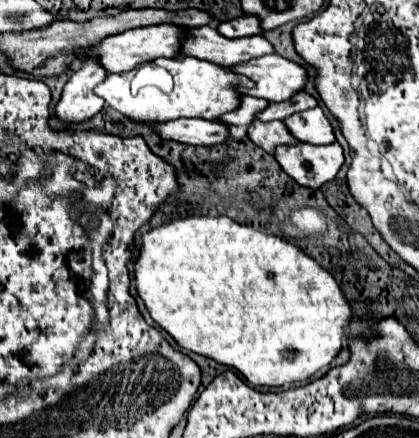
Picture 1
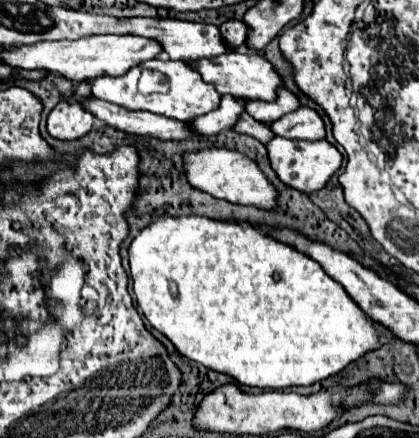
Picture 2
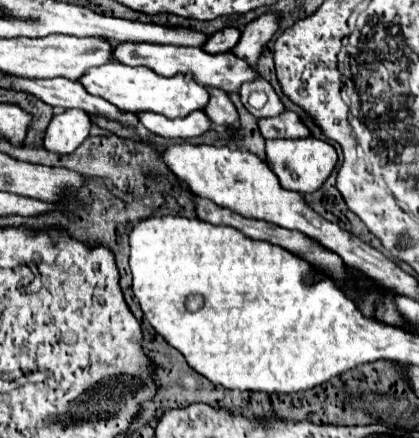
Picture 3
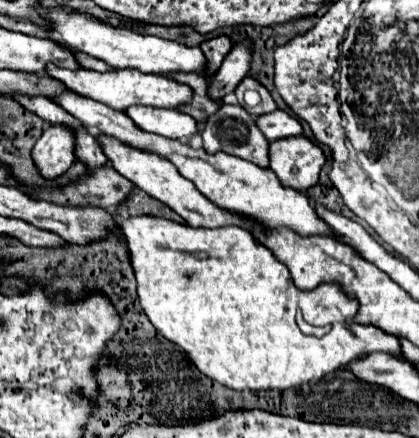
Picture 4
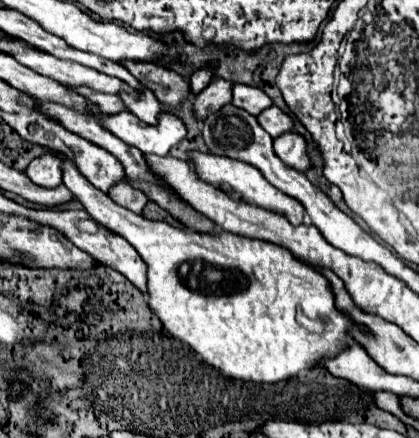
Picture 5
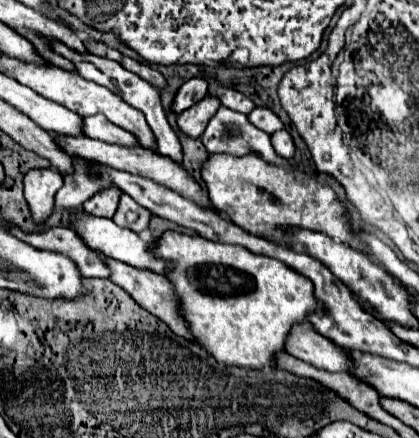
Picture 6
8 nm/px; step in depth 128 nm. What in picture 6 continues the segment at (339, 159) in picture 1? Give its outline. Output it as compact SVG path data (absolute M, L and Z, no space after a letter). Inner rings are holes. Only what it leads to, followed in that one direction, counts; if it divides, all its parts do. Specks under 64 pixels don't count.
M280 130L280 132L274 132L270 138L272 138L272 146L274 146L276 154L286 158L286 160L292 160L292 156L294 156L294 142L292 142L290 134L286 130Z

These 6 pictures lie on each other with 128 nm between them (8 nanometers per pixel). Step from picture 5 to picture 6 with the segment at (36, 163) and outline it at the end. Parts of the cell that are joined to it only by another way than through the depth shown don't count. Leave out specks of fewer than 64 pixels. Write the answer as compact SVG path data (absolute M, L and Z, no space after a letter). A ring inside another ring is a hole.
M30 170L24 176L24 196L34 224L44 224L54 212L54 196L62 186L62 176L52 170Z

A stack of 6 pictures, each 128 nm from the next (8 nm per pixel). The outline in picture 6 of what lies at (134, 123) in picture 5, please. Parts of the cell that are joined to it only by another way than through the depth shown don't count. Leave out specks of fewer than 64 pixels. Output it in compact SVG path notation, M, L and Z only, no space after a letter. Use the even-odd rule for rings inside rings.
M88 116L84 118L84 136L98 138L108 144L120 144L120 146L138 146L136 138L122 130L120 126L114 126L112 122L104 120L104 116Z

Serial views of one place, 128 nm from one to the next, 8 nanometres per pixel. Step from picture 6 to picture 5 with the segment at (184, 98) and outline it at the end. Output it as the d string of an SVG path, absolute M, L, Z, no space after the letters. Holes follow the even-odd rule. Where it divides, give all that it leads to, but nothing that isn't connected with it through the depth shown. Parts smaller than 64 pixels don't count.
M210 68L198 70L198 72L192 74L192 78L190 78L190 92L192 92L192 94L198 94L200 90L204 90L204 88L210 84L210 80L212 80L212 70L210 70Z

